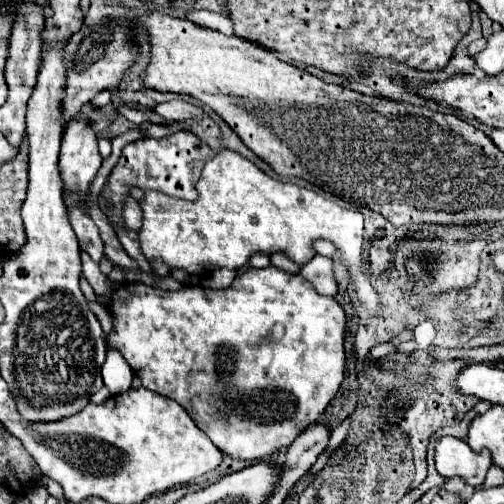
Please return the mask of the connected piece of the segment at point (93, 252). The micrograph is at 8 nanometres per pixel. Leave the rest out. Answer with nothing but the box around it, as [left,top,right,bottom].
[69,208,103,262]

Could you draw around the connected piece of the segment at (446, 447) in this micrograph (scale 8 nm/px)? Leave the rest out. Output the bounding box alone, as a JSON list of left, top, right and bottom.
[435,436,493,488]

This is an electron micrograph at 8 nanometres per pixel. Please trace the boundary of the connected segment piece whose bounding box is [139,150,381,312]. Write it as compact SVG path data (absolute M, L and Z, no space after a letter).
M221 150L211 160L207 160L201 180L197 182L199 200L187 202L187 200L175 200L165 194L153 194L145 192L145 202L141 202L143 208L143 230L139 232L139 242L145 258L149 262L163 260L171 270L183 268L189 274L209 274L217 268L241 268L249 262L249 258L255 252L263 254L275 254L285 252L293 262L307 264L315 252L313 252L313 240L325 238L335 244L335 248L341 252L341 256L351 264L351 272L355 274L355 290L359 300L363 302L365 310L379 312L379 296L367 276L361 274L361 244L363 244L363 216L357 210L347 210L307 188L301 188L293 182L281 182L271 176L267 176L263 170L259 170L253 162L243 158L241 154L233 150Z

